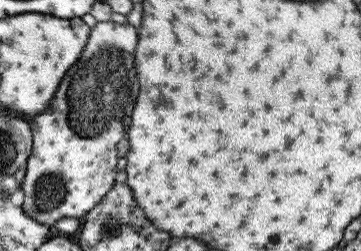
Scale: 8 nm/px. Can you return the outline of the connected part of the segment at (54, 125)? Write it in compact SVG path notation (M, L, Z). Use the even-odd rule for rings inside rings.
M114 21L97 22L91 28L86 46L80 58L58 85L48 112L34 115L31 123L33 134L32 152L27 159L27 169L22 179L21 189L24 191L22 210L32 221L39 224L55 226L62 218L84 217L108 191L114 186L116 172L119 170L117 148L118 142L127 136L130 128L130 112L138 94L138 78L134 68L134 52L138 42L137 28Z

